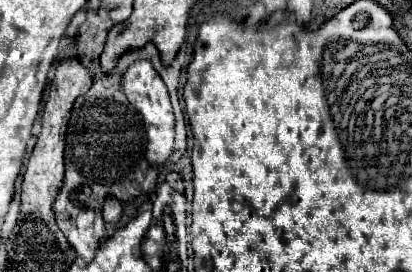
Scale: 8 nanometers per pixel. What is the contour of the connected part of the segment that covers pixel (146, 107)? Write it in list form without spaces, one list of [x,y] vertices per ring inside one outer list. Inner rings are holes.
[[[138,59],[134,61],[122,75],[122,89],[126,99],[134,109],[138,109],[144,117],[146,125],[146,135],[148,135],[148,147],[146,147],[146,159],[150,167],[162,165],[174,151],[174,113],[172,105],[168,99],[168,89],[162,81],[162,77],[156,73],[152,63],[148,59]]]

